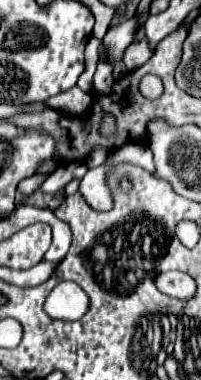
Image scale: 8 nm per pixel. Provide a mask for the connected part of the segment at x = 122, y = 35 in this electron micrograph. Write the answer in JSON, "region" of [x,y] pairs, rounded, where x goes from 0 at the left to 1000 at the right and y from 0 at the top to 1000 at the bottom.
{"region":[[[652,47],[652,53],[622,53],[622,58],[542,74],[542,84],[512,100],[522,153],[542,168],[562,168],[572,205],[602,205],[632,189],[632,174],[612,163],[612,142],[622,142],[632,121],[652,116],[672,79],[682,79],[682,58],[672,58],[672,47]]]}

